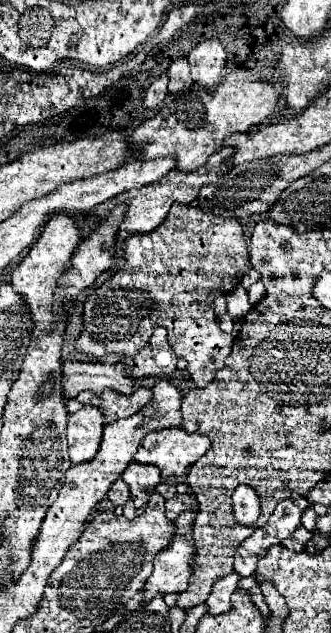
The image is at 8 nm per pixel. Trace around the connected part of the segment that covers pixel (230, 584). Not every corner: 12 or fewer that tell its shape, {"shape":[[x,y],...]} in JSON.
{"shape":[[233,571],[213,585],[205,601],[209,615],[231,609],[241,577]]}

